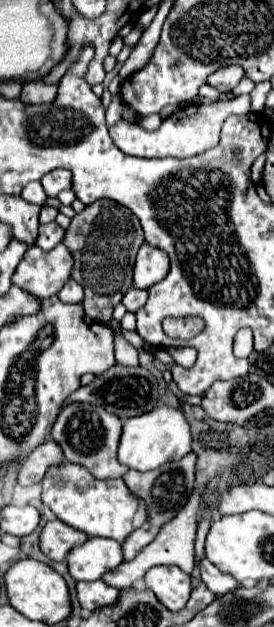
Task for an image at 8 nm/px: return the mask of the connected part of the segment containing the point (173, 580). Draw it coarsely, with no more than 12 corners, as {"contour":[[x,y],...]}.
{"contour":[[153,567],[145,583],[169,611],[189,601],[191,577]]}

